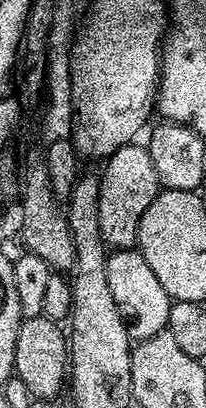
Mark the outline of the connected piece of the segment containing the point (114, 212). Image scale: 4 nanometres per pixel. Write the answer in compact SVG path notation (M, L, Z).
M133 142L116 149L116 153L105 160L103 167L106 168L100 171L100 237L110 249L130 249L137 244L140 221L160 190L149 150L138 146Z

